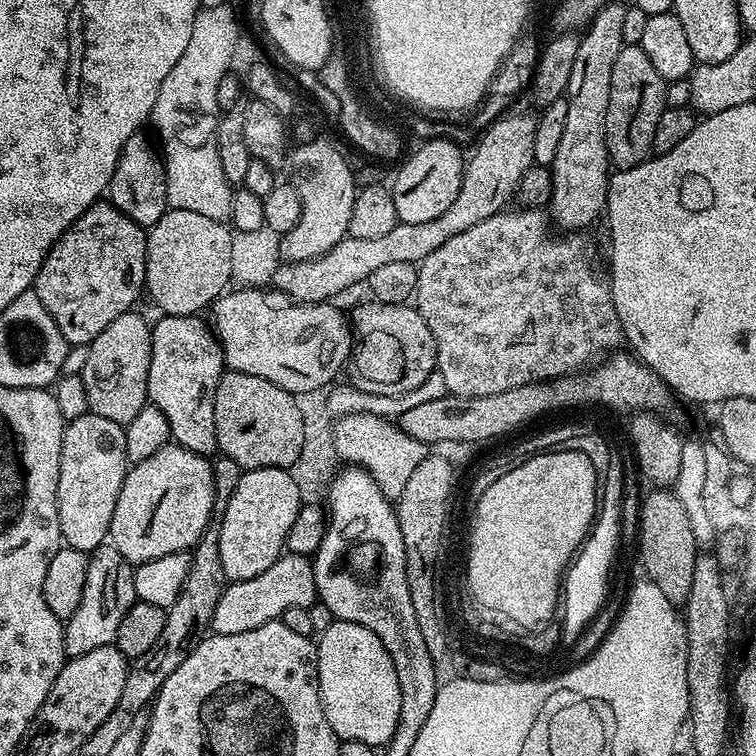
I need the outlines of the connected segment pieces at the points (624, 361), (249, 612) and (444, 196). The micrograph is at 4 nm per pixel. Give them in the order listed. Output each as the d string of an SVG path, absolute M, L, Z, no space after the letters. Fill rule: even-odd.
M620 350L601 359L595 367L583 374L559 376L556 380L542 380L539 384L502 390L502 394L461 396L458 400L450 400L446 394L439 394L433 400L432 397L425 398L401 413L398 416L398 423L401 430L410 434L410 438L418 438L418 442L426 445L430 445L436 439L438 441L483 439L485 442L492 442L495 436L504 436L507 432L512 432L515 428L520 428L523 424L554 411L555 408L576 408L579 404L605 404L608 408L632 408L631 410L666 407L668 396L670 397L668 385L658 383L657 377L647 364L641 362L635 355L625 352Z
M281 554L258 578L238 580L225 587L222 598L218 598L218 606L214 606L214 614L210 625L215 635L242 634L242 630L254 630L271 620L278 620L282 613L291 608L309 608L317 603L316 583L312 561L307 556Z
M442 139L426 140L419 146L421 148L408 161L405 159L399 165L401 168L396 172L396 181L390 184L396 218L401 224L430 222L438 218L438 214L446 214L462 186L466 156L460 153L463 152L461 145L454 140Z

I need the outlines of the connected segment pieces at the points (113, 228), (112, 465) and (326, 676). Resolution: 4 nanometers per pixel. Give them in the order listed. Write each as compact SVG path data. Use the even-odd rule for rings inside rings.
M111 202L91 204L67 230L52 244L42 266L36 275L34 291L36 297L46 306L50 318L58 322L58 330L68 340L69 345L87 346L91 344L118 314L129 311L139 298L144 288L144 271L146 270L146 242L148 233L135 224L122 210L115 208Z
M89 411L65 423L56 505L60 538L67 547L91 554L109 539L110 518L129 467L124 425Z
M333 619L325 632L319 633L316 644L318 686L322 710L330 730L341 740L366 742L379 749L395 734L402 694L398 686L398 670L382 646L382 638L358 622Z

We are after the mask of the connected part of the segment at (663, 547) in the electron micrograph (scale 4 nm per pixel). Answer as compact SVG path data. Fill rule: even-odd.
M652 490L652 493L640 504L640 560L644 563L643 575L651 580L654 586L664 595L665 601L672 606L684 606L690 588L693 585L694 566L698 555L698 547L694 531L690 526L686 507L672 490Z

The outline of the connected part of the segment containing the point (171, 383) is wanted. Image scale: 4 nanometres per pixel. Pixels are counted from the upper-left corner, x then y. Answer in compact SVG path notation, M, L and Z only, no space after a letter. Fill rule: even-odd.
M161 315L159 319L152 324L148 403L166 414L175 443L199 456L211 457L217 451L214 394L226 371L220 343L199 315Z

